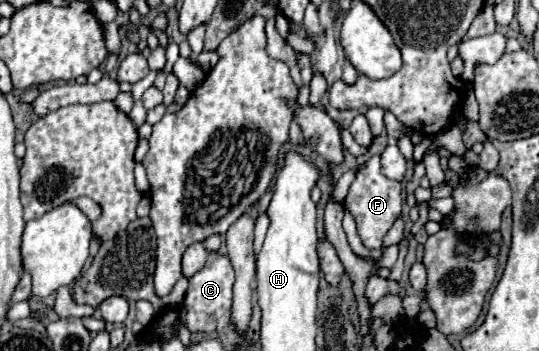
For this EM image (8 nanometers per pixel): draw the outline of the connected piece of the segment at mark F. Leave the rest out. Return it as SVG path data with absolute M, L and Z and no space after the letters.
M372 155L366 161L366 167L356 175L354 183L350 185L350 191L344 199L344 205L348 205L350 213L356 219L358 235L360 235L364 247L366 249L380 249L384 235L390 231L392 223L396 221L396 217L402 211L402 187L398 185L398 181L384 177L384 173L380 169L380 157Z

